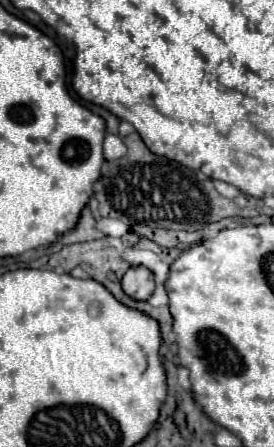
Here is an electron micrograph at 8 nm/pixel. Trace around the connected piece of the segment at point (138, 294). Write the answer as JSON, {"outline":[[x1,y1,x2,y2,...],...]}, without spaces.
{"outline":[[145,266,129,268,121,280,121,288,133,300,147,300,155,290,153,274]]}

